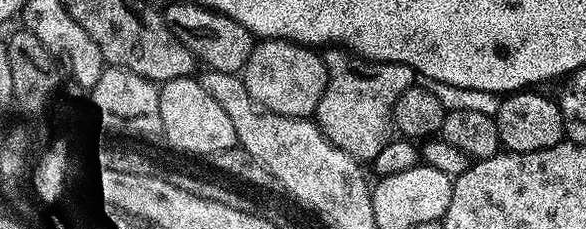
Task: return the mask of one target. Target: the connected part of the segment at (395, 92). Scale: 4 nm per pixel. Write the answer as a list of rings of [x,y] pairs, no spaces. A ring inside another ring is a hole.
[[[327,49],[322,56],[327,67],[327,84],[314,114],[318,127],[327,136],[328,142],[341,148],[344,153],[358,161],[374,161],[377,153],[381,153],[392,138],[395,106],[401,95],[416,82],[417,73],[409,65],[372,63],[370,59],[356,57],[346,49]]]

